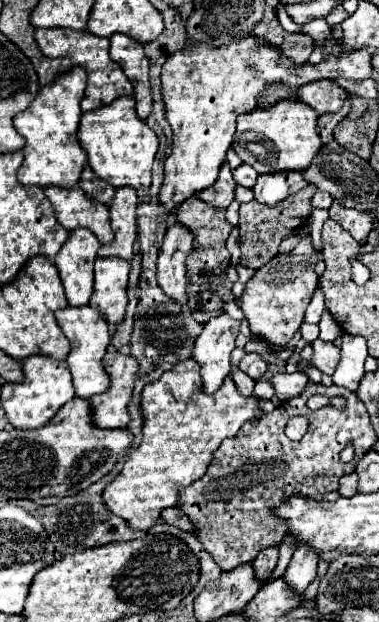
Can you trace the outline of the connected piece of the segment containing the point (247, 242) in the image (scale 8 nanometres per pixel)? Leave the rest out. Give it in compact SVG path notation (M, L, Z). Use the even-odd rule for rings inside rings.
M307 186L303 188L299 194L293 194L289 198L285 198L283 202L275 204L275 206L265 206L257 200L251 200L247 204L241 204L239 208L239 250L241 250L241 266L247 266L247 268L261 268L263 264L267 264L279 250L279 244L281 240L293 232L295 228L303 226L307 222L307 218L311 216L313 212L313 206L311 206L311 198L313 194L317 192L317 186Z

